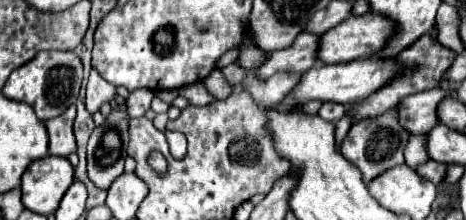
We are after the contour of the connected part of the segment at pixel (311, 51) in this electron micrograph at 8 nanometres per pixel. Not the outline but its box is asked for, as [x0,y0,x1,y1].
[258,33,320,79]

